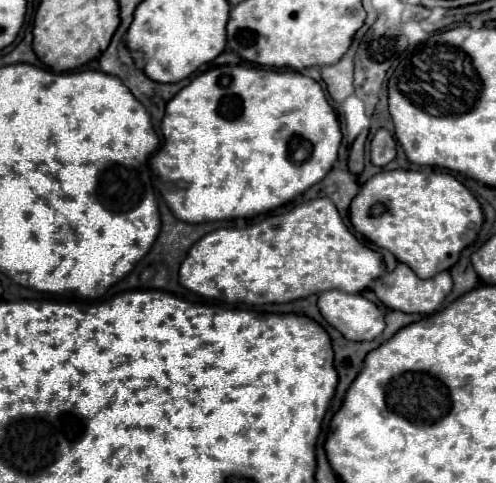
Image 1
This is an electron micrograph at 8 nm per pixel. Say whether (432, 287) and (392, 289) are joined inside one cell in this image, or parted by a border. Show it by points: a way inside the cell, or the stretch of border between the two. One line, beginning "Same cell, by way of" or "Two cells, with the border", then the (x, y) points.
Same cell, by way of (413, 293)

